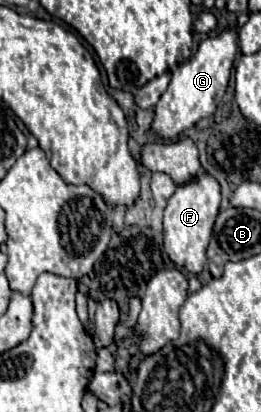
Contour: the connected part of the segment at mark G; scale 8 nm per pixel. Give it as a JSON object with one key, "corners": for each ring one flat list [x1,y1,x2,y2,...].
{"corners":[[235,26,225,28,217,38,203,40,195,56,185,64,185,68,177,68,173,72,167,92,159,98,155,106,153,130,163,138,175,138,183,130,197,124,201,118,209,118,217,110,217,104,221,102,227,90,237,52,239,52,239,34]]}

